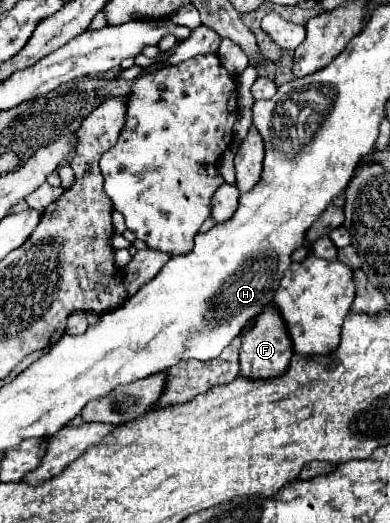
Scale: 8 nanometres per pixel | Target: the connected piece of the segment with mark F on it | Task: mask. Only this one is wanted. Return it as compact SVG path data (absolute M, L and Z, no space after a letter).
M268 306L242 334L242 348L240 348L240 376L250 378L250 380L270 380L282 376L292 358L292 348L290 348L290 338L286 338L286 326L282 326L282 318L278 318L278 312Z

